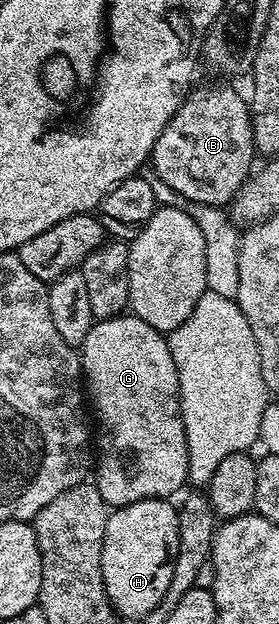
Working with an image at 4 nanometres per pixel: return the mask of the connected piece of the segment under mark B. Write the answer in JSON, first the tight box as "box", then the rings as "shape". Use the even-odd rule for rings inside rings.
{"box":[150,86,258,208],"shape":[[[193,86],[184,97],[183,105],[170,117],[166,129],[158,133],[150,156],[150,168],[176,195],[188,199],[189,204],[227,208],[242,185],[253,174],[252,158],[258,152],[252,140],[252,112],[247,98],[244,99],[232,87]]]}

